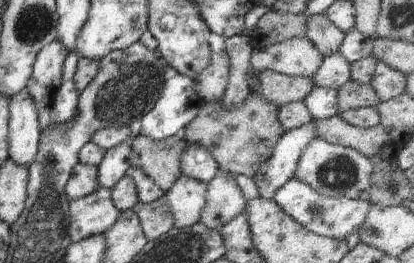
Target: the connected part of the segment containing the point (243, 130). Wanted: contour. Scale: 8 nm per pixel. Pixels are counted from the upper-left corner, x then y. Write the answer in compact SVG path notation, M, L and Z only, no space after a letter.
M252 91L242 107L230 111L226 111L221 103L204 103L182 135L190 145L202 145L214 157L221 171L254 177L260 164L271 155L277 139L285 132L278 119L279 109Z

